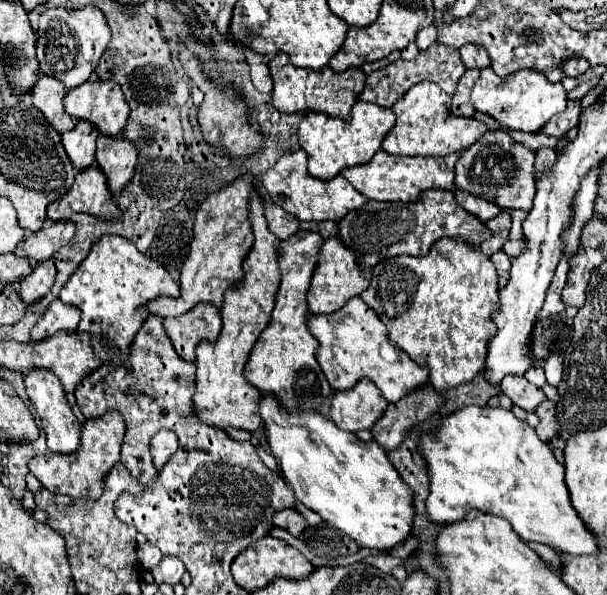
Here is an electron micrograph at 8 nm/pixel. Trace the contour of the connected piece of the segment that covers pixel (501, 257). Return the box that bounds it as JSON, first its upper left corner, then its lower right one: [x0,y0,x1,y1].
[490,250,512,288]

